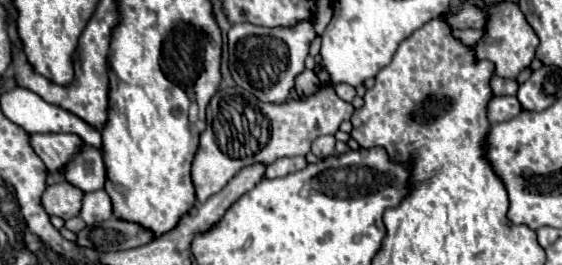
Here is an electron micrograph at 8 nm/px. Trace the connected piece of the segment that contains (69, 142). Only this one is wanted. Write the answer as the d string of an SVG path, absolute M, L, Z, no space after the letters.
M33 133L29 135L29 143L47 169L57 175L61 165L67 163L67 159L79 150L84 141L71 133Z

